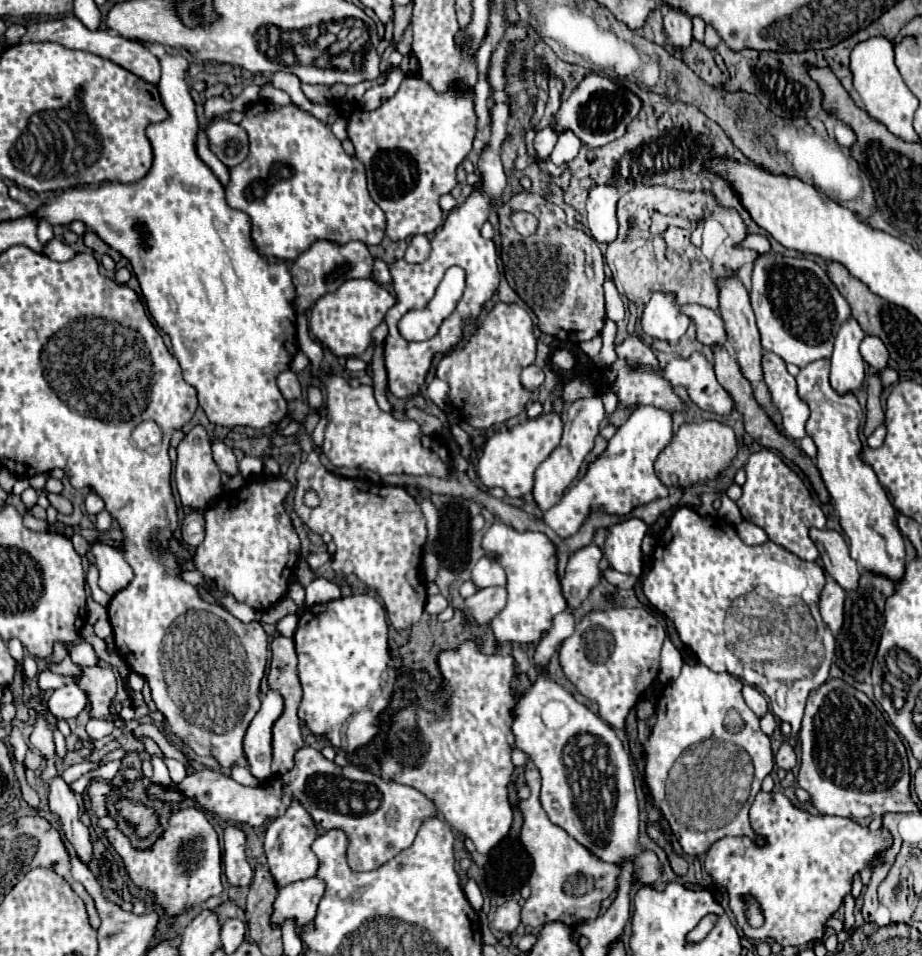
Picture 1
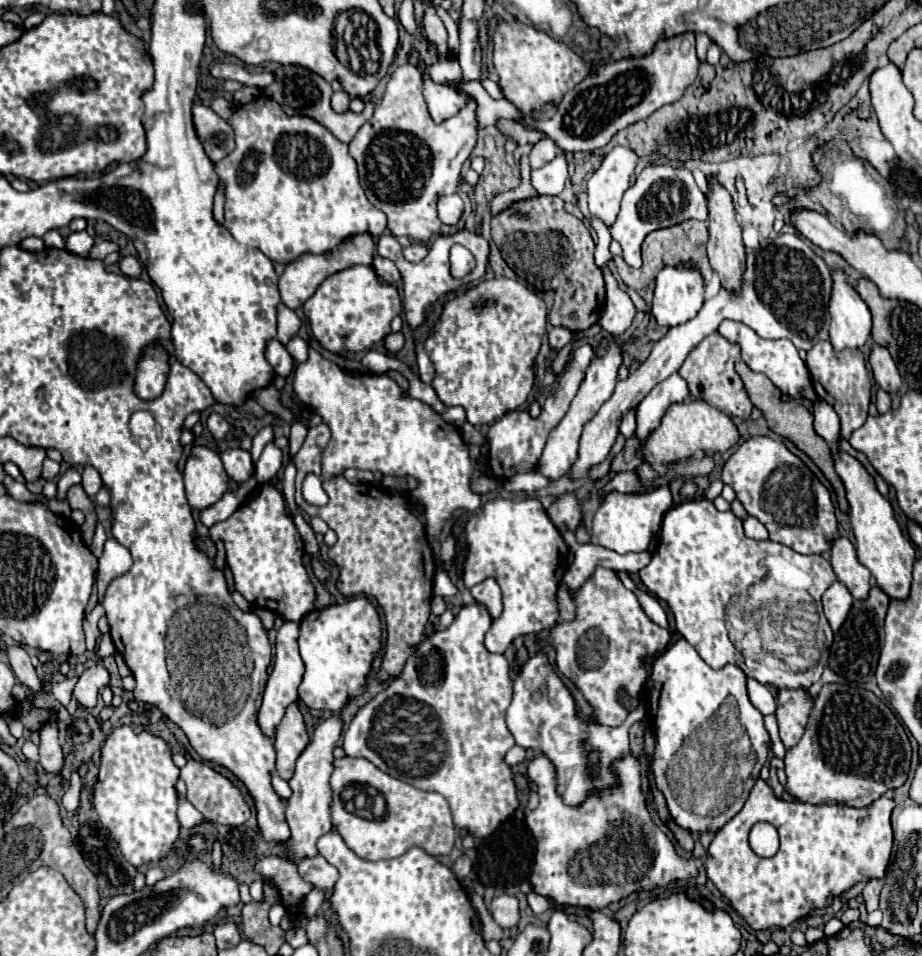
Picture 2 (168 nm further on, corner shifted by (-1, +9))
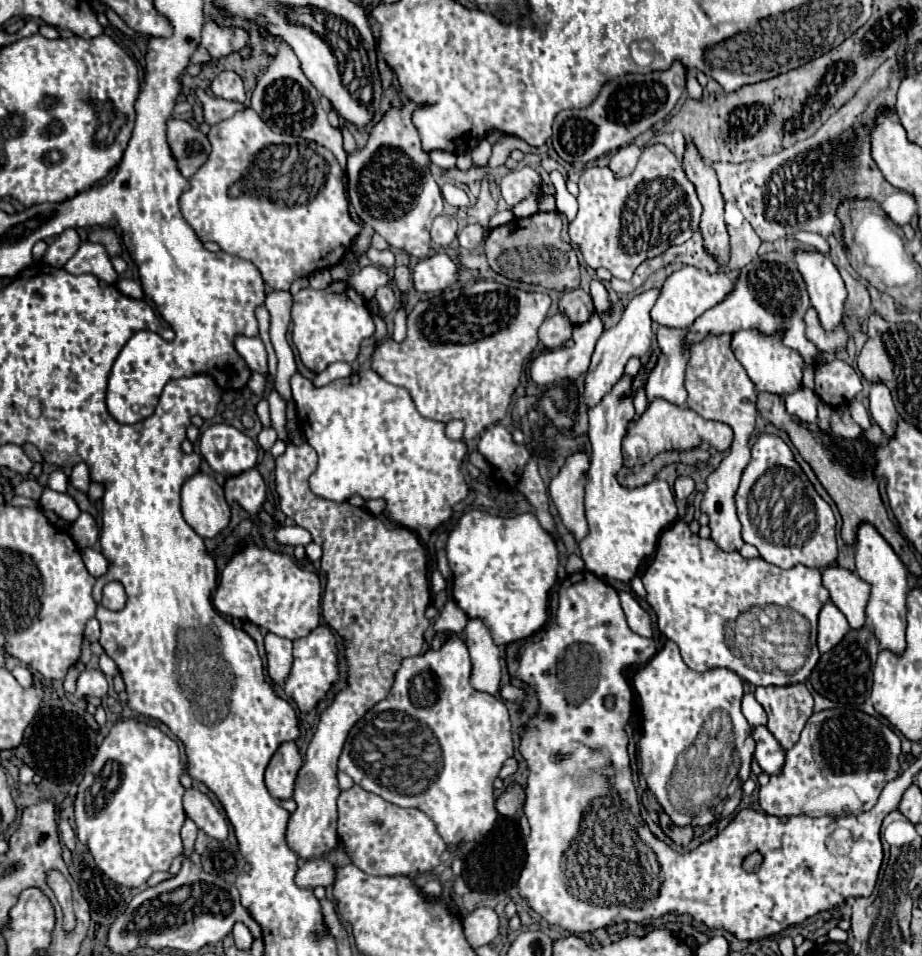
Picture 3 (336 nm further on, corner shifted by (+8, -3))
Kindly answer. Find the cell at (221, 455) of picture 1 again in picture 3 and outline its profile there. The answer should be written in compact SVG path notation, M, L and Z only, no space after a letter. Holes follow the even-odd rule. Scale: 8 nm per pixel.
M256 466L236 476L228 476L224 482L224 492L228 502L238 502L250 514L256 514L266 500L266 484Z

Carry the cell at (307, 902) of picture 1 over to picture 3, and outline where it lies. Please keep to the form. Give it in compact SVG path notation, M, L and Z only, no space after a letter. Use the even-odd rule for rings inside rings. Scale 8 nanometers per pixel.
M326 856L304 862L304 866L296 874L296 886L300 888L316 888L316 886L330 888L332 882L334 882L334 864Z

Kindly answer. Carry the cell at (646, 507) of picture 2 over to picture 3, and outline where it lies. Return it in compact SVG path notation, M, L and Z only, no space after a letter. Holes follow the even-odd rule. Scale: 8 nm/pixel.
M622 378L604 400L588 410L590 418L590 444L592 444L592 464L586 474L586 518L590 532L580 540L580 554L586 570L598 578L614 578L620 582L630 582L638 566L654 554L658 536L676 518L676 504L670 486L664 480L652 480L642 488L622 488L616 474L622 466L620 444L628 430L628 422L634 418L634 406L630 394L630 378Z

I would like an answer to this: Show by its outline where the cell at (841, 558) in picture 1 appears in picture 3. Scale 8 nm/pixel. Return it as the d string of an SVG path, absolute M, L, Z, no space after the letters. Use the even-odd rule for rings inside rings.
M828 566L822 572L822 584L830 592L830 600L848 618L852 628L864 626L864 608L870 596L870 586L854 572L842 566Z

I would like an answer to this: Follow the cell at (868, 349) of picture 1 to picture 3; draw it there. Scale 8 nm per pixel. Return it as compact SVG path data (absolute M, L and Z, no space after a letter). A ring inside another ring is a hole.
M872 382L870 386L870 414L874 422L888 434L894 434L896 422L898 422L898 412L894 408L890 390L886 388L884 382Z

